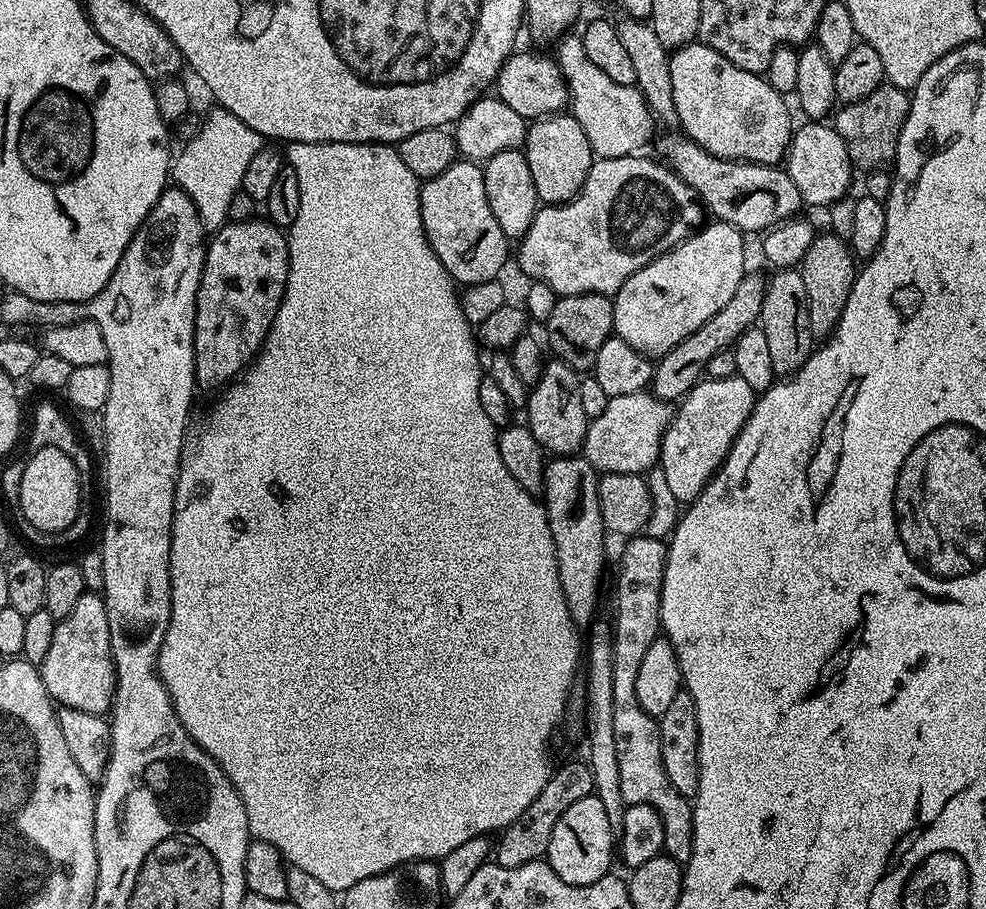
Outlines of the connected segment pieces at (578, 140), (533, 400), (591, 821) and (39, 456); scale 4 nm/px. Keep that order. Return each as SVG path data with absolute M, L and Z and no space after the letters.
M557 114L531 121L527 125L522 151L534 178L534 190L538 190L538 198L544 206L567 204L573 200L582 190L594 159L586 130L582 130L582 126L578 126L570 114Z
M552 359L545 363L542 378L531 385L526 405L526 426L532 431L534 438L538 438L545 453L570 456L583 449L590 417L586 410L582 410L581 373L568 365L567 360Z
M593 794L574 802L558 823L554 825L554 834L550 834L550 846L546 862L562 878L562 882L570 882L574 886L586 886L590 882L598 882L598 878L609 875L614 860L614 841L610 834L609 819L606 818L605 807Z
M54 446L37 448L29 460L23 461L21 490L18 503L19 515L40 530L56 533L66 530L79 514L82 481L78 466L62 450Z

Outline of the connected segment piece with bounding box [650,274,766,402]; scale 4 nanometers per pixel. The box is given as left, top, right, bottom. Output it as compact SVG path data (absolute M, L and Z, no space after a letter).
M746 274L742 278L742 282L738 282L738 290L734 290L730 302L726 302L726 306L722 306L722 310L718 310L718 314L714 314L714 318L710 318L710 322L698 326L698 330L694 330L694 334L690 334L690 338L678 342L678 346L674 346L674 350L659 357L652 370L650 385L652 395L657 396L659 400L669 402L683 400L687 392L695 386L697 380L701 379L710 358L714 358L714 354L718 354L724 348L731 348L747 328L753 327L759 321L765 283L763 275L760 277Z

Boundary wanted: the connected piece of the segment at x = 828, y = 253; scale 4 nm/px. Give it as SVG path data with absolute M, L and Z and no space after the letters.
M830 230L821 231L814 242L810 242L810 250L806 250L801 258L798 271L806 285L806 310L810 310L810 330L813 337L831 336L838 318L842 318L846 298L850 298L850 290L856 281L858 264L855 262L857 263L851 247Z

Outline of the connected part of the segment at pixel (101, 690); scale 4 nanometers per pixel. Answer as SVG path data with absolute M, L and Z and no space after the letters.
M84 591L74 610L57 623L50 651L38 667L48 695L57 705L99 716L111 709L116 693L116 667L110 650L110 622L100 592Z

